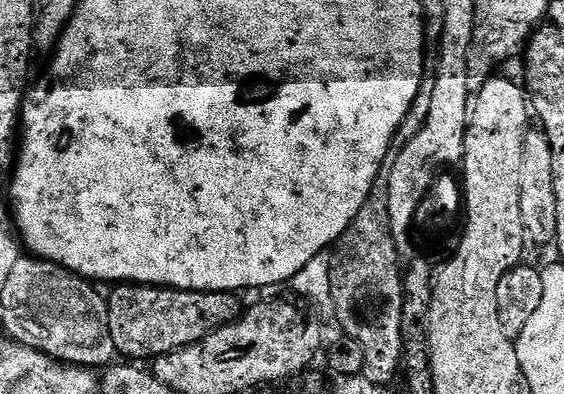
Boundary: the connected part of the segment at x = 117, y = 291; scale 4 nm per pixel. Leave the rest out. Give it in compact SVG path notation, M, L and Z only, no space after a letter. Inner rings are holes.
M117 284L108 291L107 320L111 324L111 336L115 340L118 355L125 360L156 360L164 354L175 352L184 346L195 344L211 332L236 322L243 313L243 305L236 293L224 290L171 290L164 286L138 286L136 284Z

